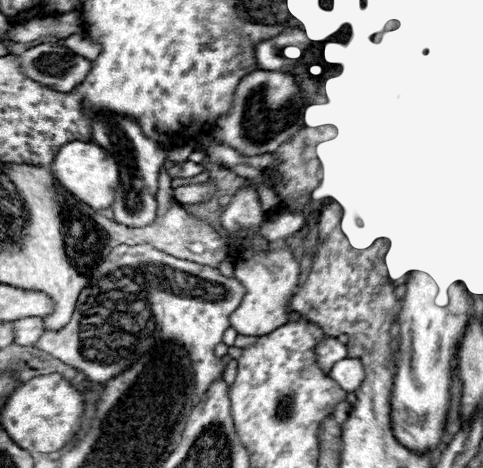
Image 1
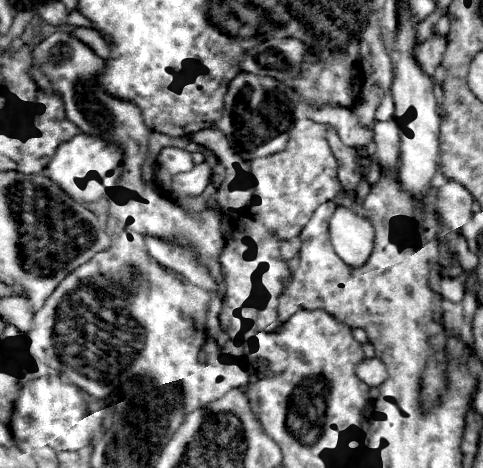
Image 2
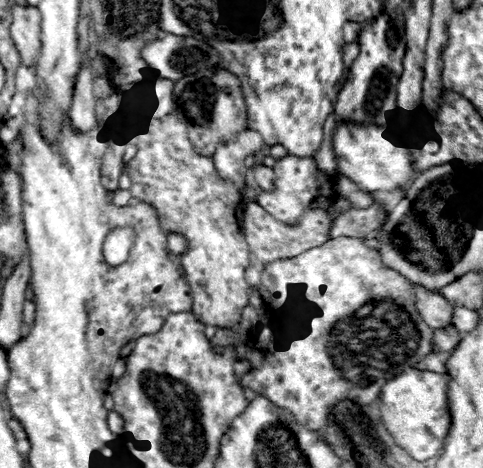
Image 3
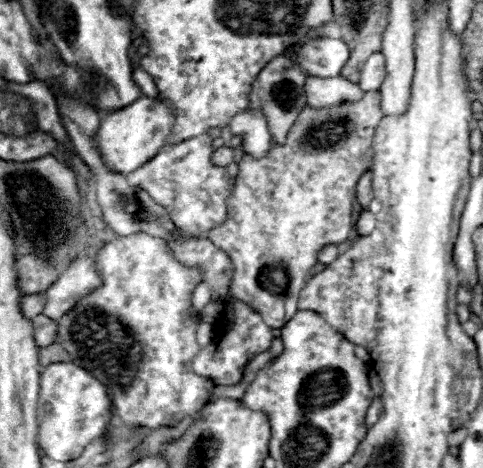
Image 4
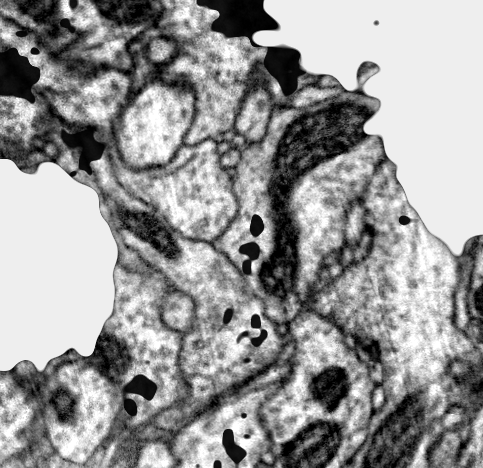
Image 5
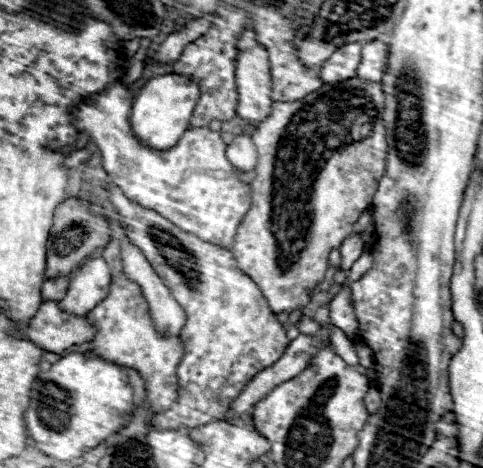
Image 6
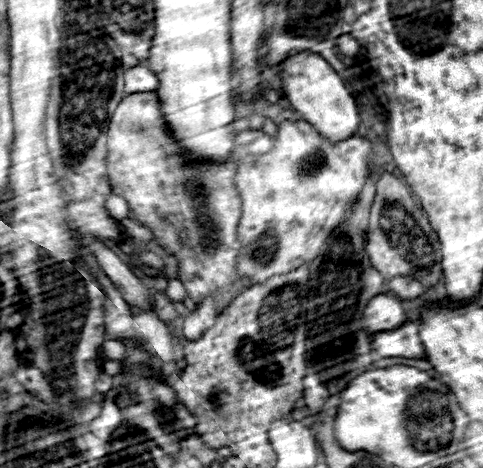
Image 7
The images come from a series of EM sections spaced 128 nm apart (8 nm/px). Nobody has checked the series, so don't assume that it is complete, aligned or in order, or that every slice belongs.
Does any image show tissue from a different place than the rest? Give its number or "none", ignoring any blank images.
none

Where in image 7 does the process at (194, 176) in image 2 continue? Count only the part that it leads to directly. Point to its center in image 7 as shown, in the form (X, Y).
(254, 142)

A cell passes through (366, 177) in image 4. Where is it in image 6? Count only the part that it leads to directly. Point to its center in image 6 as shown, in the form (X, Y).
(353, 247)

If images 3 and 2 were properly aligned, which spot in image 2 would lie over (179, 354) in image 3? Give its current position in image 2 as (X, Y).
(317, 346)

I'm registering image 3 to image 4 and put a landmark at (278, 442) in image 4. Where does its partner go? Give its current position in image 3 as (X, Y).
(206, 449)

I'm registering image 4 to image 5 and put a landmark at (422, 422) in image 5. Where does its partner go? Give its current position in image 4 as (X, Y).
(421, 435)

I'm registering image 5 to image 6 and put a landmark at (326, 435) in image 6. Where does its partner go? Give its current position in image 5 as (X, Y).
(331, 431)

